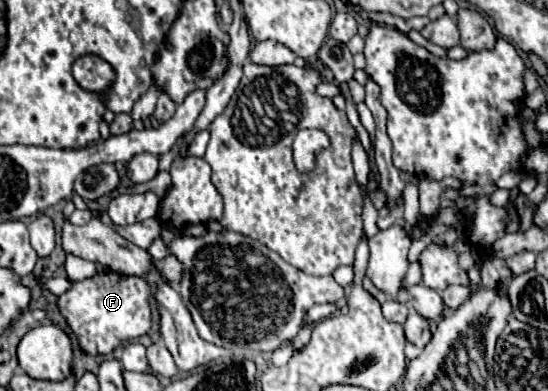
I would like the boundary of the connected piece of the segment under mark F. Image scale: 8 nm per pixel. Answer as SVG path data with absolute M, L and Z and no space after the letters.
M103 272L83 282L73 282L73 288L59 296L59 310L79 336L81 348L89 354L111 354L121 342L139 338L151 328L149 286L137 276Z

